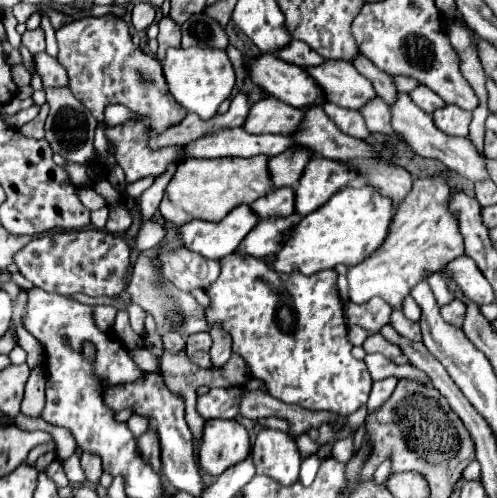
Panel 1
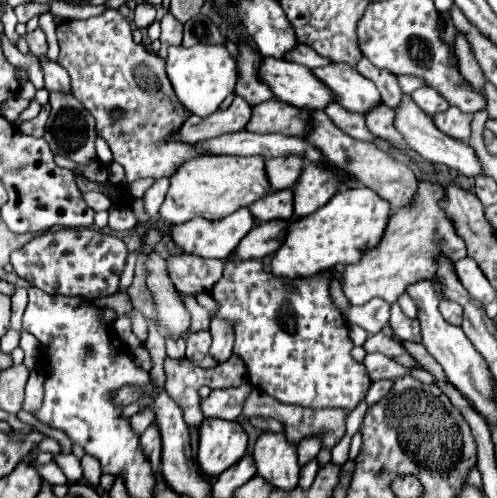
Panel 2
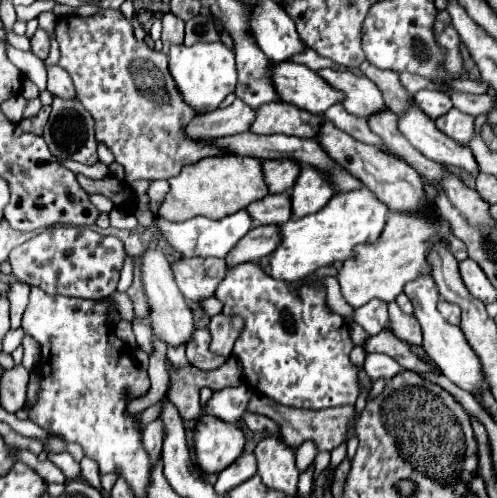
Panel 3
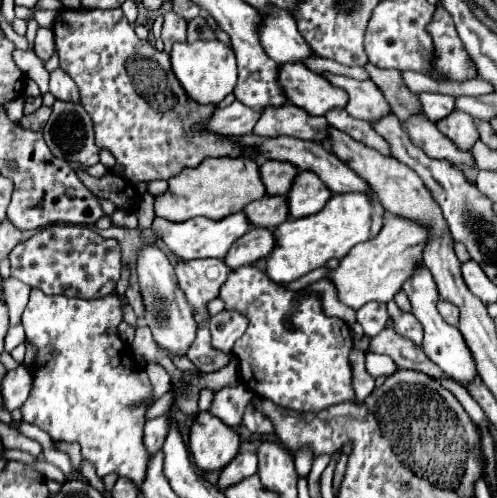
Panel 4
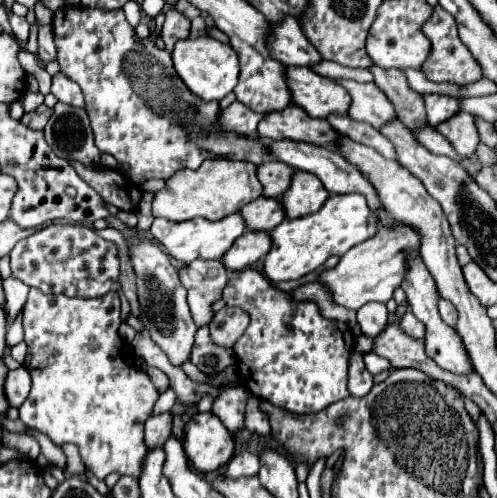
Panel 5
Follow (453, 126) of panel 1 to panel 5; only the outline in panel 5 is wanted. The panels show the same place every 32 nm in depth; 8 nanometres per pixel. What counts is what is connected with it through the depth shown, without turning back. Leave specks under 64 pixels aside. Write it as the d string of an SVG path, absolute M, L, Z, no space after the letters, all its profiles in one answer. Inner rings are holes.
M462 112L460 116L446 120L444 124L436 126L436 130L452 144L454 152L462 160L468 160L476 154L476 146L480 144L480 140L478 140L478 130L474 126L474 120L468 112Z

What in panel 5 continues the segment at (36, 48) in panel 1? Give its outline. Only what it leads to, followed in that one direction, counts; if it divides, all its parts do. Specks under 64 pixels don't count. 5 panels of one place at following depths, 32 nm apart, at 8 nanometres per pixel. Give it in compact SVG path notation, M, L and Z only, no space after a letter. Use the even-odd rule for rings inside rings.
M40 26L38 28L38 50L40 58L44 62L54 62L56 60L56 46L54 46L54 36L50 26Z

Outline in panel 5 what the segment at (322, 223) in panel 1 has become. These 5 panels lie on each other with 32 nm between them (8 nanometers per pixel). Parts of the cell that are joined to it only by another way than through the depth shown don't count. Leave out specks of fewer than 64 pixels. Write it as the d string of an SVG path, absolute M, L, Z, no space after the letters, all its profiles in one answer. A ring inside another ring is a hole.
M336 194L328 196L324 206L308 216L284 220L272 232L272 248L264 256L264 274L274 280L298 280L314 270L318 270L330 256L344 256L352 246L368 240L376 234L378 222L376 214L370 212L364 196L360 194Z

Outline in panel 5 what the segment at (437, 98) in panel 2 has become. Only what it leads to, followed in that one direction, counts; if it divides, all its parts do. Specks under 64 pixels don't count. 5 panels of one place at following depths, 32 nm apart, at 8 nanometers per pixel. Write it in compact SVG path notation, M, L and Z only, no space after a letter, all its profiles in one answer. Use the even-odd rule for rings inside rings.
M424 94L424 102L426 102L426 110L428 110L428 120L432 126L446 122L460 112L458 98L452 98L452 96Z

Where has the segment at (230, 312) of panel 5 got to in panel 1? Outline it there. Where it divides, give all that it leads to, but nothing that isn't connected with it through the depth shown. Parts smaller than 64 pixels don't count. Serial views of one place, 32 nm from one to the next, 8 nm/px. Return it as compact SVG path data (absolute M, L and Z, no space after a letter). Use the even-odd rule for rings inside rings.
M212 324L210 326L210 336L214 340L212 348L210 348L210 358L214 362L214 368L220 368L228 362L230 352L232 352L232 338L230 334L220 326L220 324Z

